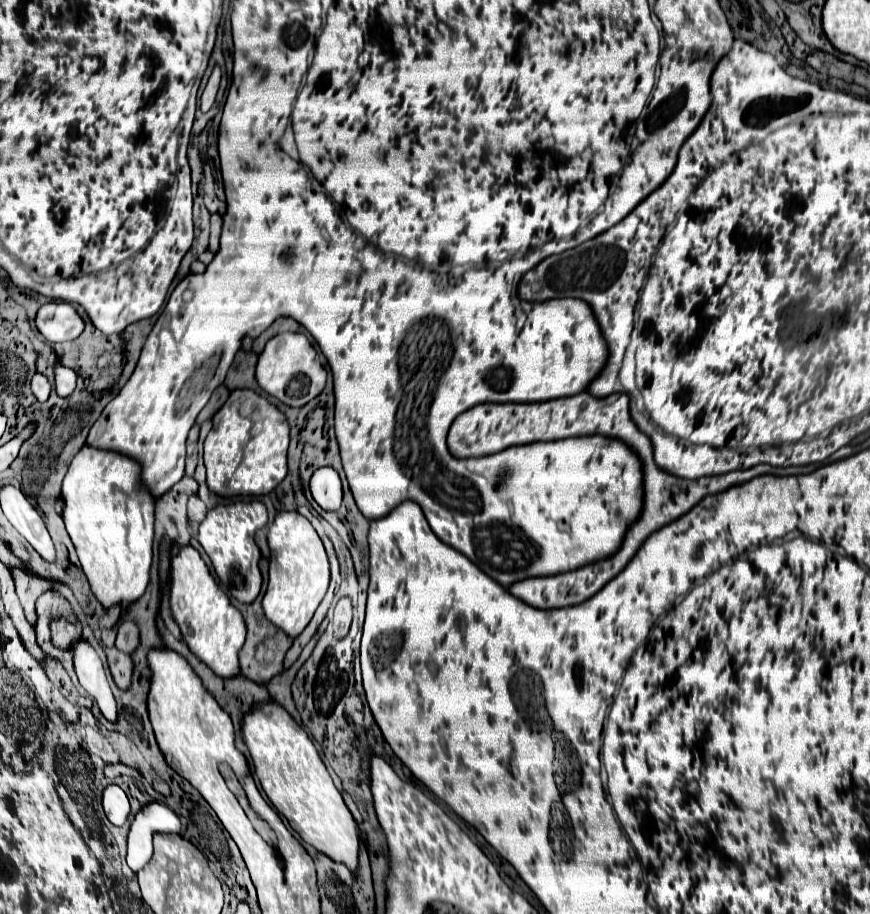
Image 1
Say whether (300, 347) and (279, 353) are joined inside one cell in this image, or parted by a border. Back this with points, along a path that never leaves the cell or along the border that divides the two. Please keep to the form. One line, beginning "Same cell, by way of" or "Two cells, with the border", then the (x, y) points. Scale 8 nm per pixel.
Same cell, by way of (290, 347)

